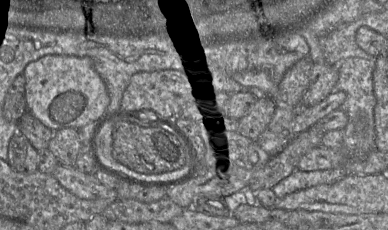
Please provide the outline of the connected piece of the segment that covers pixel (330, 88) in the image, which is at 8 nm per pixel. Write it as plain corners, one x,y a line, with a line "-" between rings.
314,64
311,71
309,87
304,95
301,105
313,106
336,89
338,70
329,64

